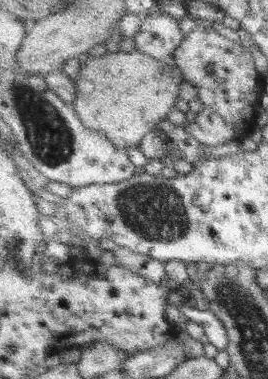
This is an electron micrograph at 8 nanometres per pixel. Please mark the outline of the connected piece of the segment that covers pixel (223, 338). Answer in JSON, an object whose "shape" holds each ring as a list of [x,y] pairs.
{"shape":[[[184,303],[179,307],[181,312],[189,317],[190,320],[200,323],[205,328],[210,343],[219,350],[227,350],[230,344],[228,329],[223,320],[211,309],[201,310],[197,307],[191,307]]]}

